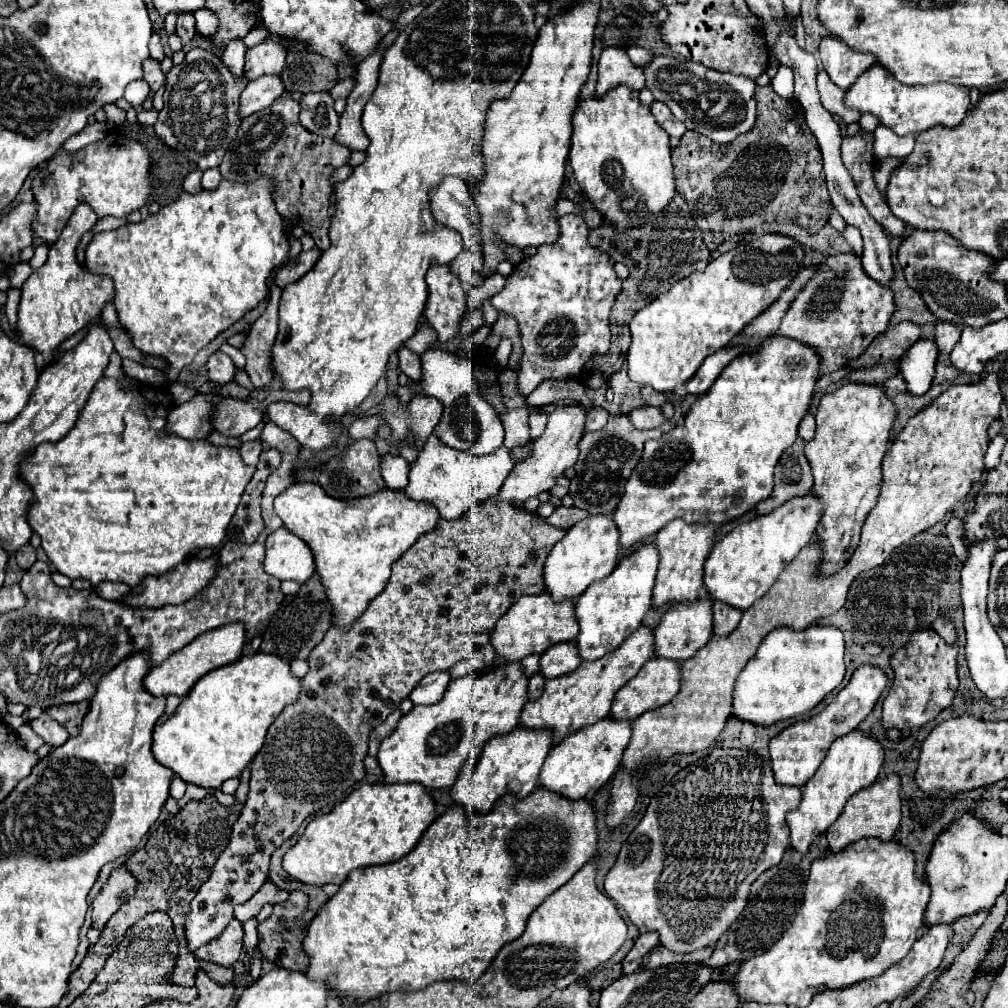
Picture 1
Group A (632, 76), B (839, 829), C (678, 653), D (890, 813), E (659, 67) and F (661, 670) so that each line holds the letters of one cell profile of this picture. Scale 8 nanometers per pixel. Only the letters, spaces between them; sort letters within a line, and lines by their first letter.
A
B D
C
E
F

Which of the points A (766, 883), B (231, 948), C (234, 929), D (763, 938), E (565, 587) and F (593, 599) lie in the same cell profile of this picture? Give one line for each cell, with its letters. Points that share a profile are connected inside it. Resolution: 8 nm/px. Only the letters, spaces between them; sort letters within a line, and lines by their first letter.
A D
B C
E
F

